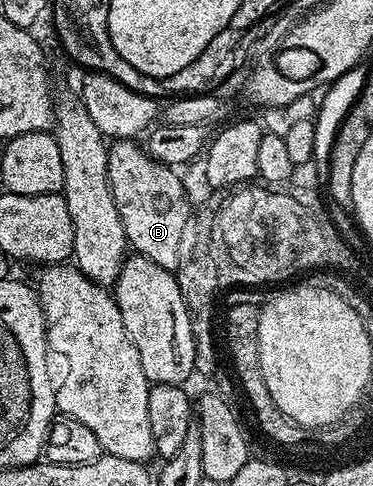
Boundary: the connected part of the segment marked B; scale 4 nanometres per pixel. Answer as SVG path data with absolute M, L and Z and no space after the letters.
M115 139L107 150L107 166L109 167L109 183L113 191L113 203L117 203L117 215L121 215L121 223L125 227L127 244L138 256L149 259L161 267L175 271L181 264L179 252L183 249L183 232L192 224L191 201L187 198L187 189L178 177L176 170L152 159L142 144L131 139Z

